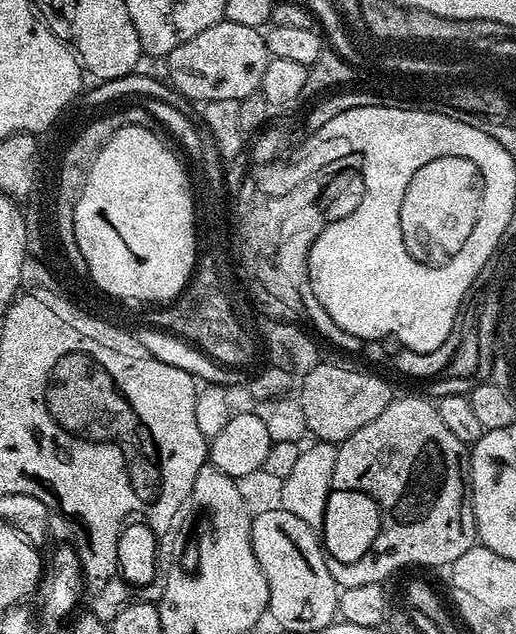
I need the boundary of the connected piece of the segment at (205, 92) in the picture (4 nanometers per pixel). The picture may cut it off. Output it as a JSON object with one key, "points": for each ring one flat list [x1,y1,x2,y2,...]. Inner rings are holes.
{"points":[[223,20,220,24,209,26,209,30,201,30,197,38,189,38,189,42,181,42,177,50,165,57,167,72,171,75,170,83,181,95,192,102,206,102,217,99,243,100,247,95,260,91,259,83,265,74,265,66,269,59,267,41,264,33,257,28,237,26,237,22]]}

